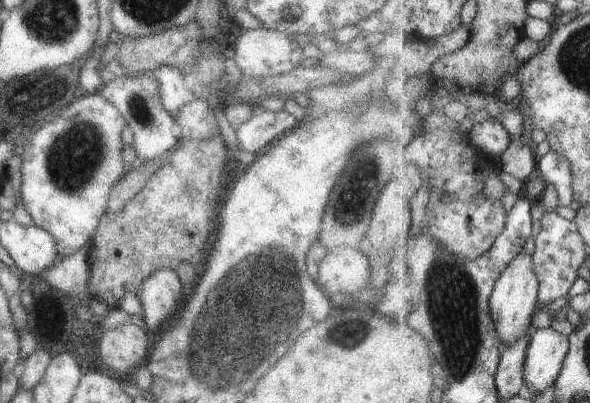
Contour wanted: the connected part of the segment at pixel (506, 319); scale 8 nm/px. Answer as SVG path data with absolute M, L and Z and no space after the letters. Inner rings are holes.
M522 249L518 253L518 257L500 275L490 299L495 331L498 331L500 341L502 341L502 352L504 352L506 345L510 345L510 343L522 339L524 335L528 335L528 329L532 327L532 315L539 305L539 289L540 281L538 281L536 271L534 271L534 255L526 253L526 249Z

